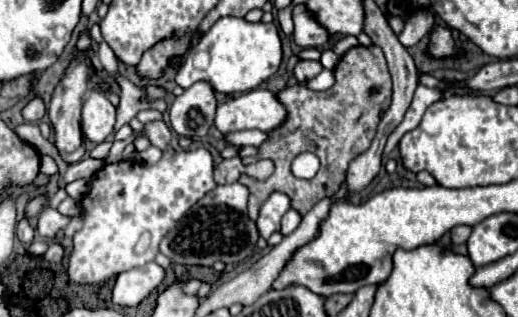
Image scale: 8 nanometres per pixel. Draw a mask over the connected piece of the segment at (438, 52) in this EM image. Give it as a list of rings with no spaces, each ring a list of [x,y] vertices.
[[[433,26],[429,52],[431,52],[435,58],[445,58],[445,56],[451,56],[451,52],[453,52],[453,54],[457,52],[457,48],[455,48],[455,44],[453,44],[453,38],[451,38],[451,32],[449,32],[447,28]]]

